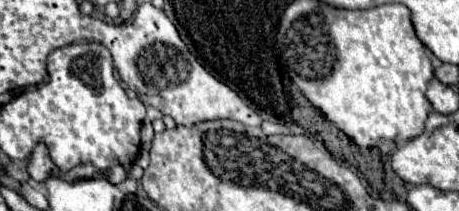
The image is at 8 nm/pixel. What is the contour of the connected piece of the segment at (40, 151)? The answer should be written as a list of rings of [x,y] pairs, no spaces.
[[[37,143],[31,153],[29,175],[35,181],[45,181],[49,173],[55,173],[55,163],[51,163],[51,157],[47,155],[47,147],[43,147],[43,143]]]

